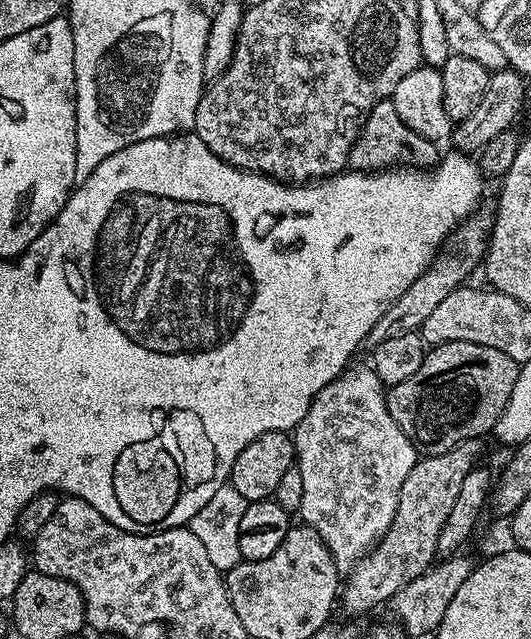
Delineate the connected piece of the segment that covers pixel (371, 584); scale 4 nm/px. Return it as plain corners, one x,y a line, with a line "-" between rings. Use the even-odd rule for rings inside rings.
482,439
466,440
457,446
453,446
448,452
436,452
427,454
416,459
413,470
409,470
409,478
401,482
401,494
397,502
397,514
389,526
389,530
379,539
379,543
351,569
346,577
347,585
344,583
341,588
341,608
351,616
363,616
366,612
374,610
378,604
386,605
399,591
413,578
426,572
437,560
437,538
441,538
441,526
445,526
445,518
453,511
453,505
457,494
461,491
461,482
465,474
480,463
479,455
483,452

